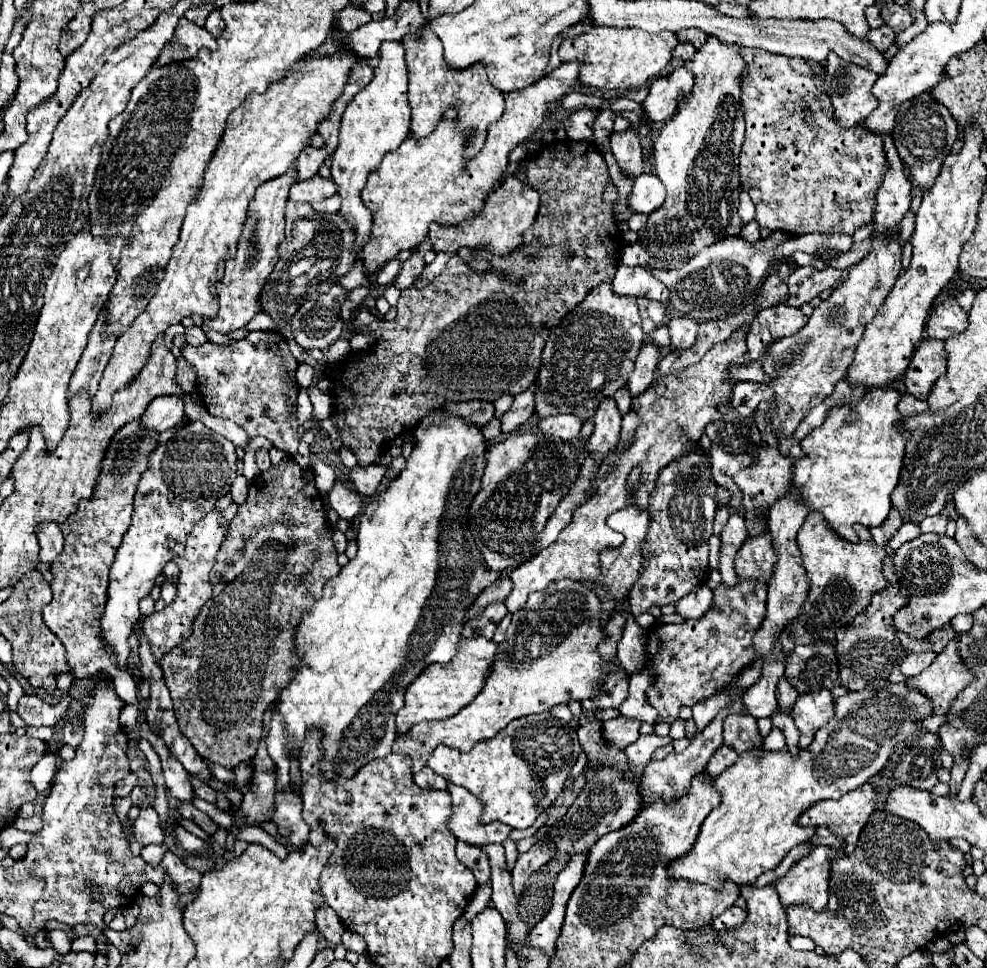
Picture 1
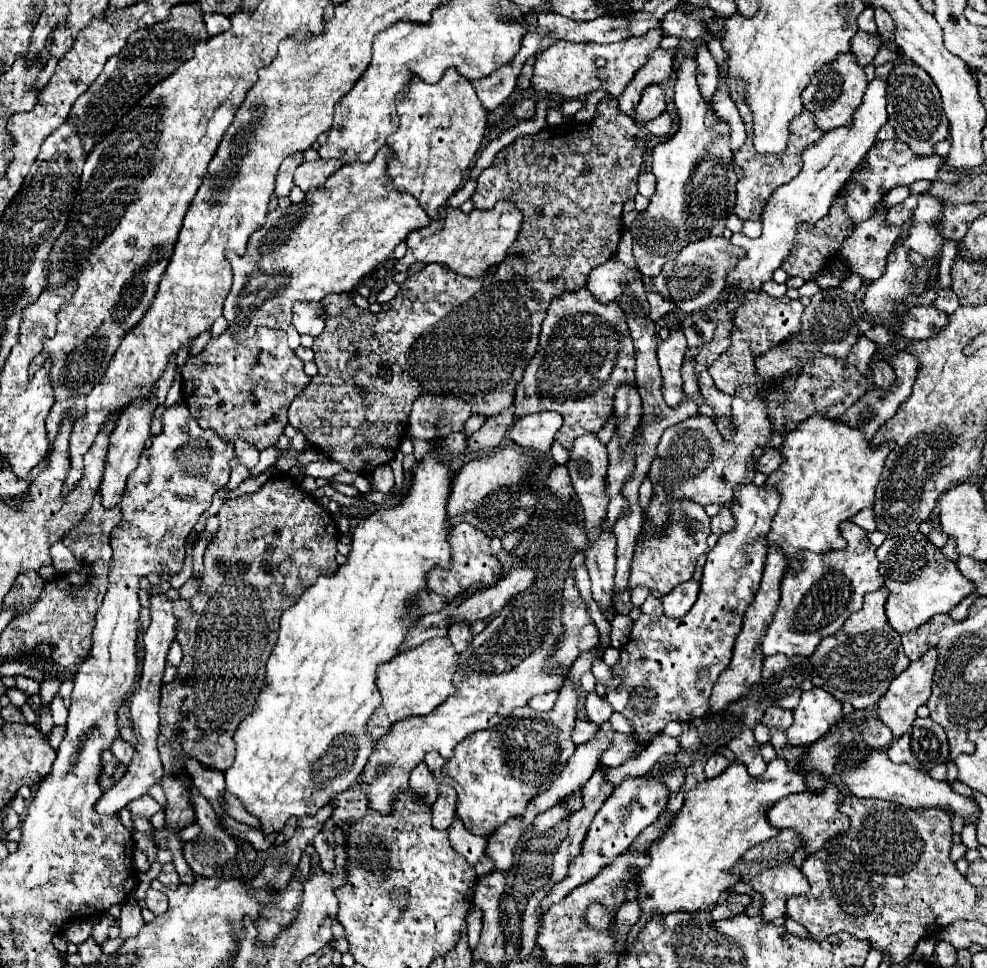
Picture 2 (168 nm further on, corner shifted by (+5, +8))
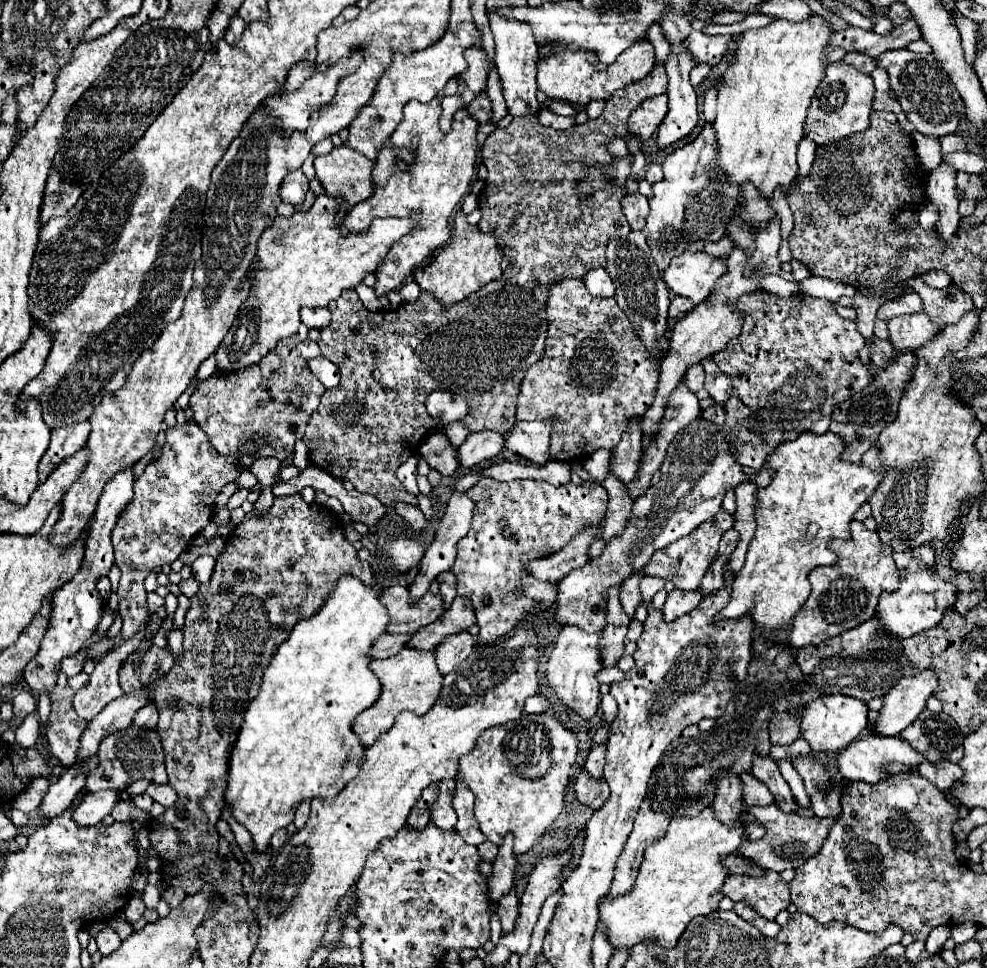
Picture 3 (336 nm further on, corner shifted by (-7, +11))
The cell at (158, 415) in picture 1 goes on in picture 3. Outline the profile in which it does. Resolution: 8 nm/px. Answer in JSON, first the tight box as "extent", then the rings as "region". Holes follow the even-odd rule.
{"extent":[26,468,134,694],"region":[[[128,468],[128,472],[118,472],[110,482],[108,488],[104,488],[92,526],[88,528],[88,536],[84,540],[84,560],[80,570],[60,588],[54,592],[52,596],[52,614],[50,614],[50,622],[48,622],[48,630],[44,634],[44,640],[40,644],[40,652],[36,654],[36,658],[26,666],[26,684],[30,688],[32,694],[42,694],[42,692],[52,692],[58,672],[60,672],[60,662],[66,656],[74,656],[76,652],[80,652],[86,642],[92,638],[100,618],[102,618],[102,596],[96,590],[96,584],[102,576],[106,576],[110,572],[110,568],[114,566],[114,550],[112,550],[112,528],[118,520],[120,510],[132,500],[132,492],[134,492],[134,480],[132,480],[132,470]]]}

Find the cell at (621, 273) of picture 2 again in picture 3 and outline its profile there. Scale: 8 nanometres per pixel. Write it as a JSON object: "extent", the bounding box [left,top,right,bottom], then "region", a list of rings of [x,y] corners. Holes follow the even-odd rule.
{"extent":[582,268,616,298],"region":[[[594,268],[592,272],[584,274],[582,282],[586,284],[588,292],[592,296],[600,296],[600,298],[612,298],[616,286],[612,284],[612,280],[608,278],[608,272],[604,272],[604,268]]]}

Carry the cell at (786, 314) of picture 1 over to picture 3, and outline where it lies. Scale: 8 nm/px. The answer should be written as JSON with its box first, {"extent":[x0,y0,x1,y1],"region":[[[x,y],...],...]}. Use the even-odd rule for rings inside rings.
{"extent":[700,290,872,472],"region":[[[756,290],[740,296],[736,308],[744,320],[742,332],[732,340],[732,344],[728,344],[728,348],[712,354],[718,368],[732,378],[732,398],[716,402],[702,410],[700,416],[714,422],[718,432],[724,432],[726,438],[732,440],[732,454],[740,466],[750,466],[758,472],[782,442],[796,440],[802,432],[824,434],[830,424],[832,404],[844,402],[852,392],[864,388],[864,384],[872,380],[872,370],[858,358],[858,350],[866,344],[866,338],[856,330],[852,320],[838,316],[832,302],[826,298],[812,298],[808,294],[780,298],[770,292]]]}

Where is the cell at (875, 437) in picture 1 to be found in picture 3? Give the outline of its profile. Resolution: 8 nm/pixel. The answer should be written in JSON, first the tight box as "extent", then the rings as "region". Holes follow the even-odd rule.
{"extent":[716,432,884,672],"region":[[[804,432],[788,444],[780,444],[780,448],[776,448],[776,452],[766,460],[764,470],[772,470],[774,476],[764,490],[756,490],[756,500],[758,500],[754,506],[756,532],[748,546],[746,564],[732,582],[730,602],[720,610],[720,616],[716,616],[716,620],[726,620],[726,618],[742,618],[744,614],[748,614],[754,622],[754,638],[764,638],[766,642],[784,646],[784,652],[780,652],[774,658],[776,668],[784,672],[790,670],[796,662],[796,652],[794,652],[796,648],[790,644],[788,628],[792,624],[792,616],[804,604],[804,598],[810,596],[810,582],[808,582],[810,570],[814,570],[816,566],[826,566],[836,562],[836,554],[828,550],[828,542],[834,538],[842,538],[842,540],[850,538],[848,524],[852,522],[856,510],[872,496],[876,484],[884,476],[884,472],[872,472],[864,464],[842,462],[840,460],[842,450],[844,450],[844,442],[830,432],[820,436],[812,432]]]}

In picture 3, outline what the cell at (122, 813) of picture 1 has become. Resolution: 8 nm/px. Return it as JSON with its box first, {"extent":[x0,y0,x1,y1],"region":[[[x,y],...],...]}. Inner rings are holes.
{"extent":[86,724,168,792],"region":[[[130,724],[130,728],[104,736],[104,740],[100,742],[100,748],[98,748],[98,756],[100,756],[98,768],[88,772],[88,776],[86,776],[86,790],[90,790],[90,792],[98,792],[104,788],[124,790],[128,784],[132,784],[134,780],[140,780],[140,778],[146,778],[154,784],[168,782],[168,776],[164,770],[164,750],[162,750],[158,730],[148,730],[148,728]]]}

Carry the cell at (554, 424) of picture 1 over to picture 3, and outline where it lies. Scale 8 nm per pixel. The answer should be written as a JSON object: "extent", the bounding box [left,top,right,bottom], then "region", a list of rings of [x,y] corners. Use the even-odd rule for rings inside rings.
{"extent":[506,420,552,464],"region":[[[534,420],[534,422],[516,422],[512,430],[506,434],[506,448],[534,464],[546,464],[548,456],[548,440],[552,432],[550,420]]]}

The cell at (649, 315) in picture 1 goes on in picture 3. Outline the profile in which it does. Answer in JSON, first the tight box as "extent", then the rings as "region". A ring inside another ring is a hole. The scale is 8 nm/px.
{"extent":[668,296,694,318],"region":[[[674,296],[672,302],[670,302],[670,310],[668,310],[668,316],[670,318],[682,318],[686,312],[690,312],[694,308],[694,302],[684,298],[684,296]]]}

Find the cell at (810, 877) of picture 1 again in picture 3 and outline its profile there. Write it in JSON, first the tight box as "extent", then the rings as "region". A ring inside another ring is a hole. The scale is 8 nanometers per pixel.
{"extent":[720,872,790,920],"region":[[[764,872],[758,878],[748,876],[728,876],[720,892],[732,902],[746,902],[762,918],[774,920],[776,914],[790,904],[790,886],[776,872]]]}

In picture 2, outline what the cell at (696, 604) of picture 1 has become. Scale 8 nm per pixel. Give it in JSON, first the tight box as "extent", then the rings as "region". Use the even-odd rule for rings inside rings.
{"extent":[662,579,698,617],"region":[[[690,579],[688,583],[680,583],[674,591],[662,597],[664,605],[664,615],[668,617],[682,617],[690,611],[690,607],[696,603],[698,597],[698,581]]]}

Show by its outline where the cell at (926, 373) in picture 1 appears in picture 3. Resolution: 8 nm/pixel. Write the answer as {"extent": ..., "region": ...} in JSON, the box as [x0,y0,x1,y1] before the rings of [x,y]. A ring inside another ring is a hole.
{"extent":[828,352,916,462],"region":[[[904,352],[904,354],[896,356],[892,360],[892,364],[888,364],[886,368],[874,370],[872,382],[866,388],[862,388],[860,392],[852,394],[848,400],[834,406],[832,424],[830,424],[828,432],[834,432],[836,436],[840,436],[844,440],[846,448],[840,456],[842,460],[860,462],[862,454],[876,444],[878,434],[896,418],[896,408],[898,408],[900,396],[904,394],[904,388],[910,382],[908,372],[914,372],[914,368],[916,368],[916,356],[912,352]]]}

